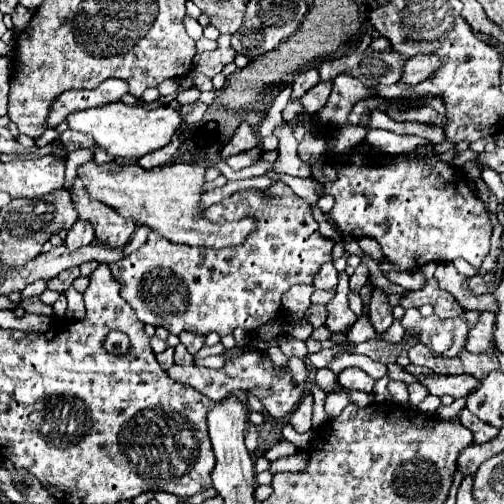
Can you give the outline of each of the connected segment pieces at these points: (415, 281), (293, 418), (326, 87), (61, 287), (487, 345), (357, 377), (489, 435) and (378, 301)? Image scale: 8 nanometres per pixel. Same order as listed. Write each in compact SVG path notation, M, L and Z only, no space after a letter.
M389 272L387 278L399 286L403 286L405 290L413 290L413 288L421 288L421 284L425 282L421 272Z
M305 394L297 410L289 416L289 422L297 432L307 432L311 428L311 414L313 414L313 396Z
M321 80L309 92L305 92L305 96L301 98L301 104L309 114L313 114L325 106L329 94L331 94L331 80Z
M73 268L73 270L63 270L61 274L57 274L55 278L51 278L49 282L47 282L47 288L49 290L55 290L55 292L65 292L71 284L73 284L73 280L79 276L79 268Z
M483 310L479 314L479 320L475 322L475 326L469 328L467 334L467 344L465 348L469 352L491 352L493 350L493 322L495 322L495 314L489 310Z
M345 368L339 372L337 378L339 378L339 384L347 390L371 393L375 384L375 380L369 374L365 374L361 368Z
M463 408L463 410L459 412L459 422L461 422L465 428L469 428L469 430L473 432L473 442L475 442L475 444L489 442L489 440L493 440L493 438L499 434L497 428L485 424L485 422L479 420L477 416L473 416L467 408Z
M375 288L371 294L371 306L369 306L369 316L371 316L371 324L373 328L383 334L391 322L393 322L393 314L391 314L391 306L387 302L387 294L381 288Z

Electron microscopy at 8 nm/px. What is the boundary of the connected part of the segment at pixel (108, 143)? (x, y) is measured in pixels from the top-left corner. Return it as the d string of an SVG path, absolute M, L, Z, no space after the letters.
M117 102L117 104L107 104L105 108L89 108L89 110L73 112L67 116L67 124L73 130L93 136L97 146L103 148L107 154L117 156L117 158L137 160L143 154L149 154L149 152L169 144L173 132L183 126L183 118L177 110L173 110L169 106L149 110L149 108L127 106L123 102Z

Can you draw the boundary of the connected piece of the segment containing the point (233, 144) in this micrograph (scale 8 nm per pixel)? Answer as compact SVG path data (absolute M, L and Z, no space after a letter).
M243 122L243 124L237 128L237 132L233 134L233 138L225 144L225 148L221 150L221 154L223 154L223 158L225 158L225 156L231 156L231 154L239 154L239 152L251 150L251 148L255 148L257 144L259 144L257 134L253 132L253 128L251 128L247 122Z

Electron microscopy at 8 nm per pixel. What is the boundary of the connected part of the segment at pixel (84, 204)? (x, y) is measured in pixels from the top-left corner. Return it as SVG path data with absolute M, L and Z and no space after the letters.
M75 178L71 186L73 204L79 212L81 220L89 220L95 228L95 236L99 242L109 246L125 246L135 232L135 222L123 218L115 208L101 204L99 200L89 202L87 192L81 186L81 180Z

